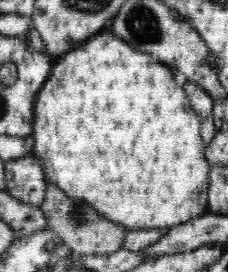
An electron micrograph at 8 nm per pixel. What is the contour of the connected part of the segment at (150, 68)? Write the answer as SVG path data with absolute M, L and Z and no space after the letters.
M100 33L84 41L80 47L68 51L52 66L52 73L35 97L34 123L31 136L34 138L32 155L40 158L42 169L49 183L58 185L66 195L88 201L87 205L98 215L106 215L124 227L146 230L170 230L173 226L187 223L193 218L209 213L208 190L211 166L207 162L206 149L200 136L200 118L194 112L175 72L152 58L152 55L132 49L126 42L120 43L112 33Z

